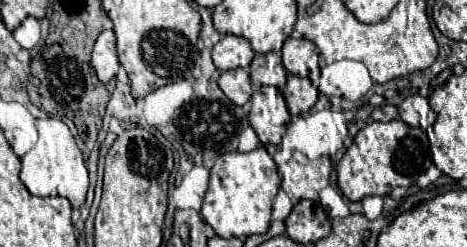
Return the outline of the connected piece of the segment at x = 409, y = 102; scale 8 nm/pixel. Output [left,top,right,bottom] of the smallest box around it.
[399,94,432,130]

